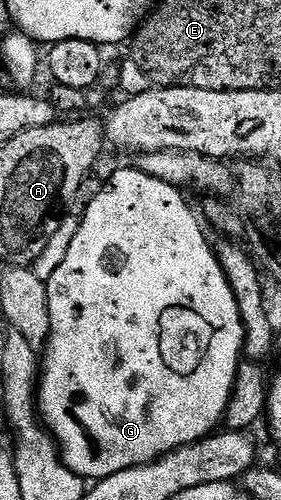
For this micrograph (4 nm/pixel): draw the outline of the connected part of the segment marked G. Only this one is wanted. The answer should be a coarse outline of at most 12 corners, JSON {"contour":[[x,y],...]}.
{"contour":[[117,172],[47,282],[37,414],[98,481],[224,422],[243,323]]}

